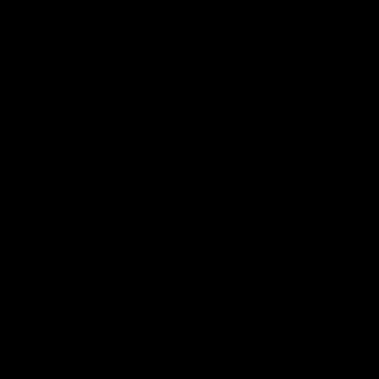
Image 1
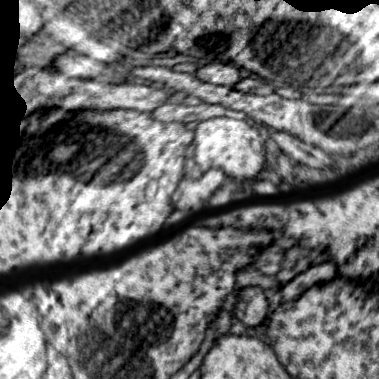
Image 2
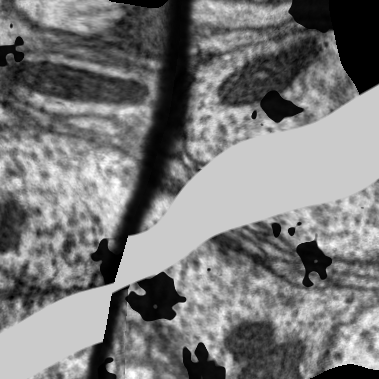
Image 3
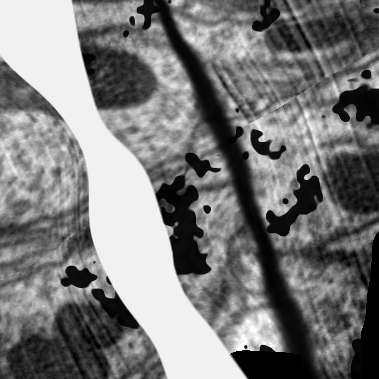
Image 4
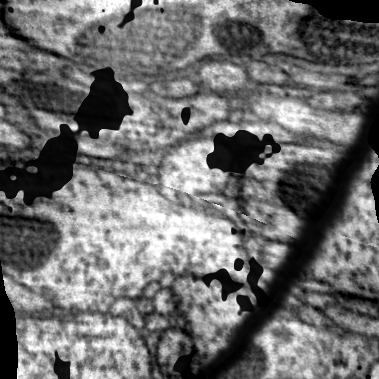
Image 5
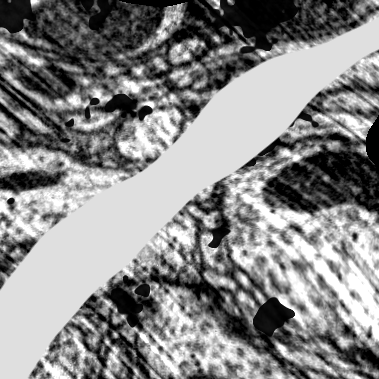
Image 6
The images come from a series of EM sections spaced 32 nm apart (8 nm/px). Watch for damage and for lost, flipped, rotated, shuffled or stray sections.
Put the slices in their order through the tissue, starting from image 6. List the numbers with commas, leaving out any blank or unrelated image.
6, 2, 4, 5, 3

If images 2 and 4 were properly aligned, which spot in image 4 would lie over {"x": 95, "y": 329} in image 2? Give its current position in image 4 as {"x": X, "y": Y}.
{"x": 30, "y": 340}

